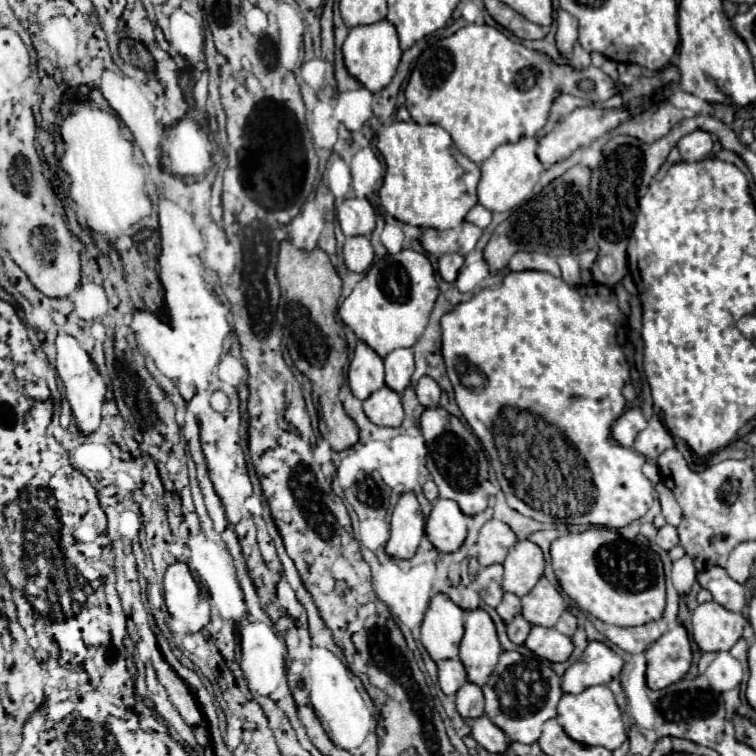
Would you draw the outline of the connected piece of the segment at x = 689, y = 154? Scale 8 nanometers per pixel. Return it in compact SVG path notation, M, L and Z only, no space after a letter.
M699 129L699 131L693 131L693 133L685 135L683 139L679 139L677 147L681 151L683 161L689 161L689 163L703 161L713 151L713 137L711 137L711 133Z

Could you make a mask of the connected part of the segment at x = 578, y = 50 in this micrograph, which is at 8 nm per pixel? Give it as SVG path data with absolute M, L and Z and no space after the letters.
M575 43L575 47L573 47L571 65L573 65L575 69L585 69L587 65L591 65L591 55L589 55L589 51L585 51L579 43Z

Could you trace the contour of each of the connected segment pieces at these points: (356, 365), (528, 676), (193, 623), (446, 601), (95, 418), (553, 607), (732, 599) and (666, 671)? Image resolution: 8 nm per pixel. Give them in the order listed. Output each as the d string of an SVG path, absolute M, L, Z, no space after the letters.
M359 341L347 377L355 397L367 399L375 389L381 389L385 385L383 359L367 343Z
M503 651L499 663L487 683L481 687L485 695L485 715L469 721L475 741L489 753L507 751L507 737L519 743L535 743L541 737L541 727L547 719L557 715L557 703L563 695L561 677L551 669L549 661L539 657L525 657L517 651Z
M187 563L169 565L163 587L165 605L173 619L185 623L191 633L201 631L209 623L209 603L205 597L201 597L201 589Z
M439 593L431 599L425 619L421 623L421 643L433 661L455 659L463 639L465 611L447 595Z
M59 333L55 339L55 347L57 347L55 369L65 385L65 397L73 409L75 419L79 421L81 431L85 435L89 435L99 427L99 421L101 421L101 407L105 401L105 381L103 381L101 373L97 371L95 363L91 361L91 357L87 355L87 351L81 349L81 345L77 343L75 337L71 337L67 333Z
M541 577L539 583L521 601L523 601L521 615L531 625L553 627L559 621L561 613L565 611L559 589L553 587L545 577Z
M719 565L709 567L697 575L697 581L703 589L709 589L713 593L713 599L731 611L743 611L747 605L747 593L745 587L733 581L727 571Z
M677 623L647 651L647 685L651 689L665 689L677 683L691 667L691 643L687 629Z

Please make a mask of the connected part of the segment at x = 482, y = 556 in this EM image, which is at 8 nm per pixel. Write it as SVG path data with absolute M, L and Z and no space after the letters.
M491 519L479 531L479 563L483 567L493 563L503 563L511 545L517 543L517 535L503 521Z

